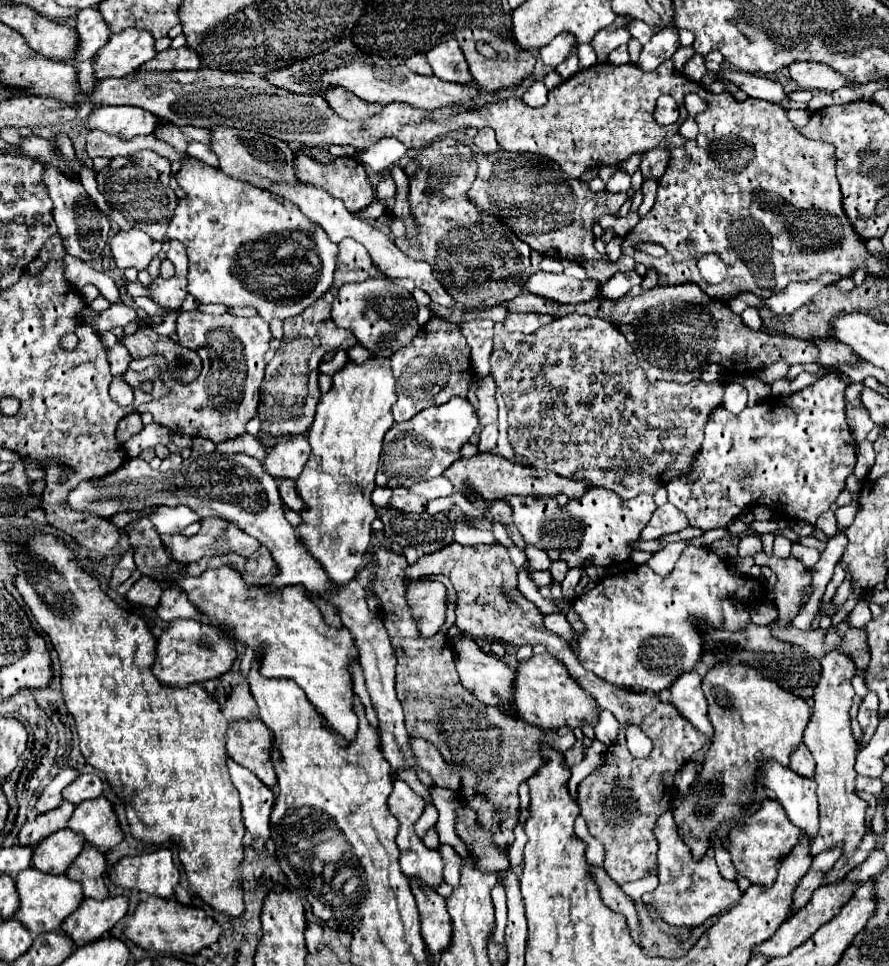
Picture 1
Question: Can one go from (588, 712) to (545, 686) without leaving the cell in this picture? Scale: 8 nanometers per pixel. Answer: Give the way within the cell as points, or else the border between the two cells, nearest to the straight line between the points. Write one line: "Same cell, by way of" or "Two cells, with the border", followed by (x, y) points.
Same cell, by way of (560, 690)

